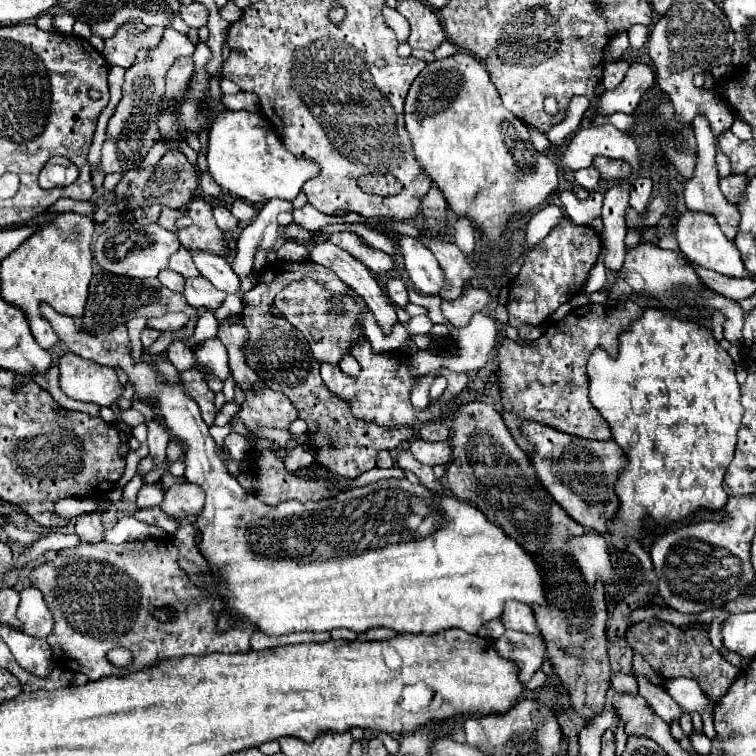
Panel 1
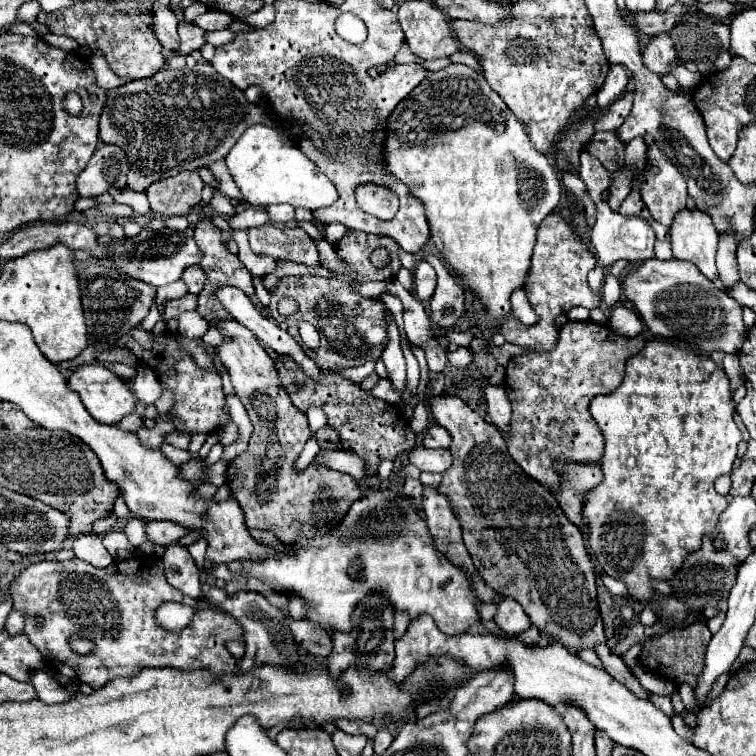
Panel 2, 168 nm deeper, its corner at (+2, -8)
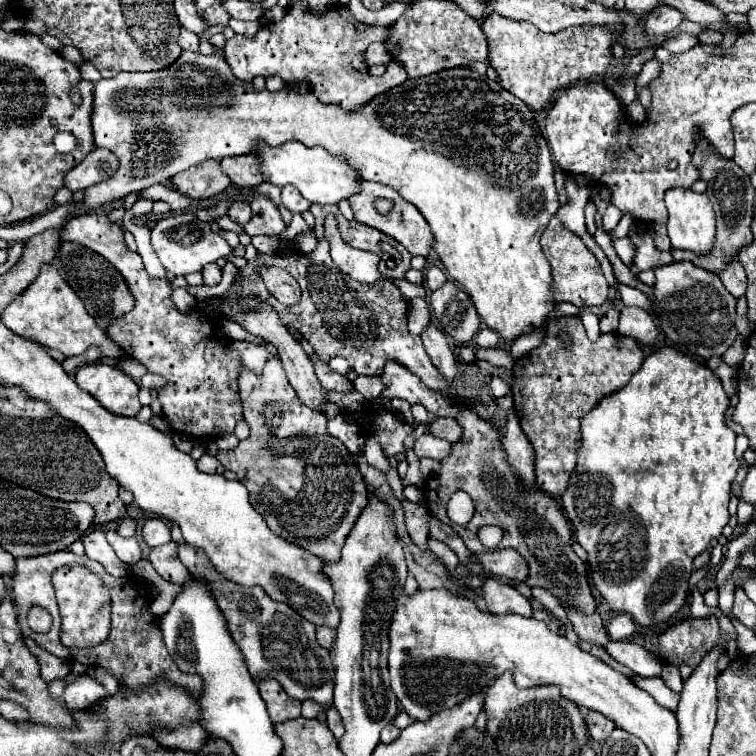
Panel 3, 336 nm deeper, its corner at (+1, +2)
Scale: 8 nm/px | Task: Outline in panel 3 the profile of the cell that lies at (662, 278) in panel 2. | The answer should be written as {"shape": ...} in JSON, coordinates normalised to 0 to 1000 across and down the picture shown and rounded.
{"shape":[[[893,347],[885,352],[866,354],[866,415],[872,434],[880,444],[893,452],[901,463],[938,476],[943,471],[956,471],[959,463],[972,452],[972,394],[959,384],[951,365],[925,357],[914,347]]]}

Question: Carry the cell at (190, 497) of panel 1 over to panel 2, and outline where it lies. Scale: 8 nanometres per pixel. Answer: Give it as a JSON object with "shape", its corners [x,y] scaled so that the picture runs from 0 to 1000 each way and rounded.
{"shape":[[[206,688],[206,690],[193,693],[193,706],[201,720],[225,720],[230,714],[238,714],[249,704],[251,704],[249,698],[243,696],[238,698],[238,693],[225,690],[225,688]]]}

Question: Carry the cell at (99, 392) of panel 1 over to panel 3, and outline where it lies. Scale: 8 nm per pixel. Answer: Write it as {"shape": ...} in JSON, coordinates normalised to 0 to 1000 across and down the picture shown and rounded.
{"shape":[[[115,481],[102,487],[99,505],[131,529],[136,540],[157,550],[181,550],[187,532],[181,526],[184,511],[163,489],[144,481]]]}

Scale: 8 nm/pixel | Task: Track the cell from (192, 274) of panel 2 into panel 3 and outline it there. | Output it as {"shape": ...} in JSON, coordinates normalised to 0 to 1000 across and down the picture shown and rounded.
{"shape":[[[274,349],[269,354],[269,370],[271,378],[287,378],[292,373],[292,354],[287,349]]]}

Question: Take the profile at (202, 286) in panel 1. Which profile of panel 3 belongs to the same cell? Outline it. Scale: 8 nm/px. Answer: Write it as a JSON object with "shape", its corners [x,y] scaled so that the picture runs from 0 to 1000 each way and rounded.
{"shape":[[[364,471],[345,497],[321,489],[316,519],[332,577],[311,595],[290,598],[290,611],[316,630],[329,648],[332,669],[366,709],[430,743],[446,743],[459,706],[485,669],[485,646],[470,608],[446,579],[435,577],[430,548],[409,542],[388,521]]]}

